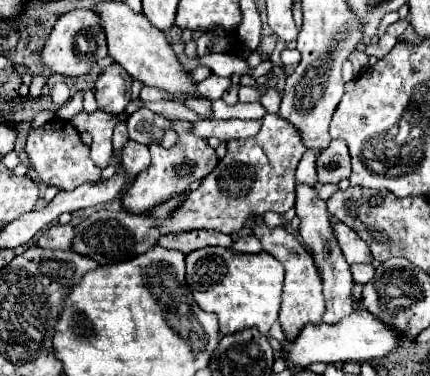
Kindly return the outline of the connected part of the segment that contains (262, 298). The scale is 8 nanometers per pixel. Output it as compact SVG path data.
M203 248L185 256L187 262L187 286L195 302L205 312L215 312L219 318L221 334L235 334L237 330L257 326L269 338L276 356L280 355L283 343L271 339L269 328L277 320L283 286L283 266L265 250L257 254L239 254L231 248Z

